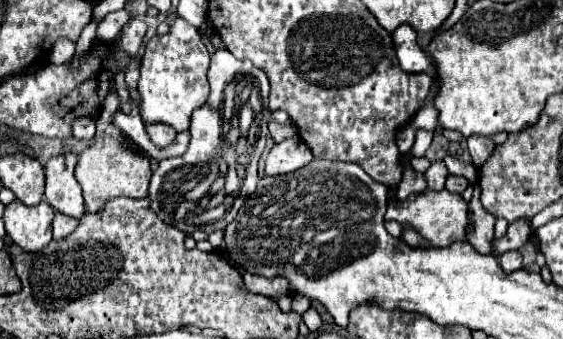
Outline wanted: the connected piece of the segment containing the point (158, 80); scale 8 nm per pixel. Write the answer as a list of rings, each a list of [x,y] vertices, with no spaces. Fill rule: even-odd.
[[[182,17],[174,19],[168,35],[156,35],[146,43],[138,91],[142,95],[142,121],[144,123],[168,123],[176,131],[186,131],[194,109],[206,103],[210,87],[206,71],[210,55],[200,39],[200,31]]]

